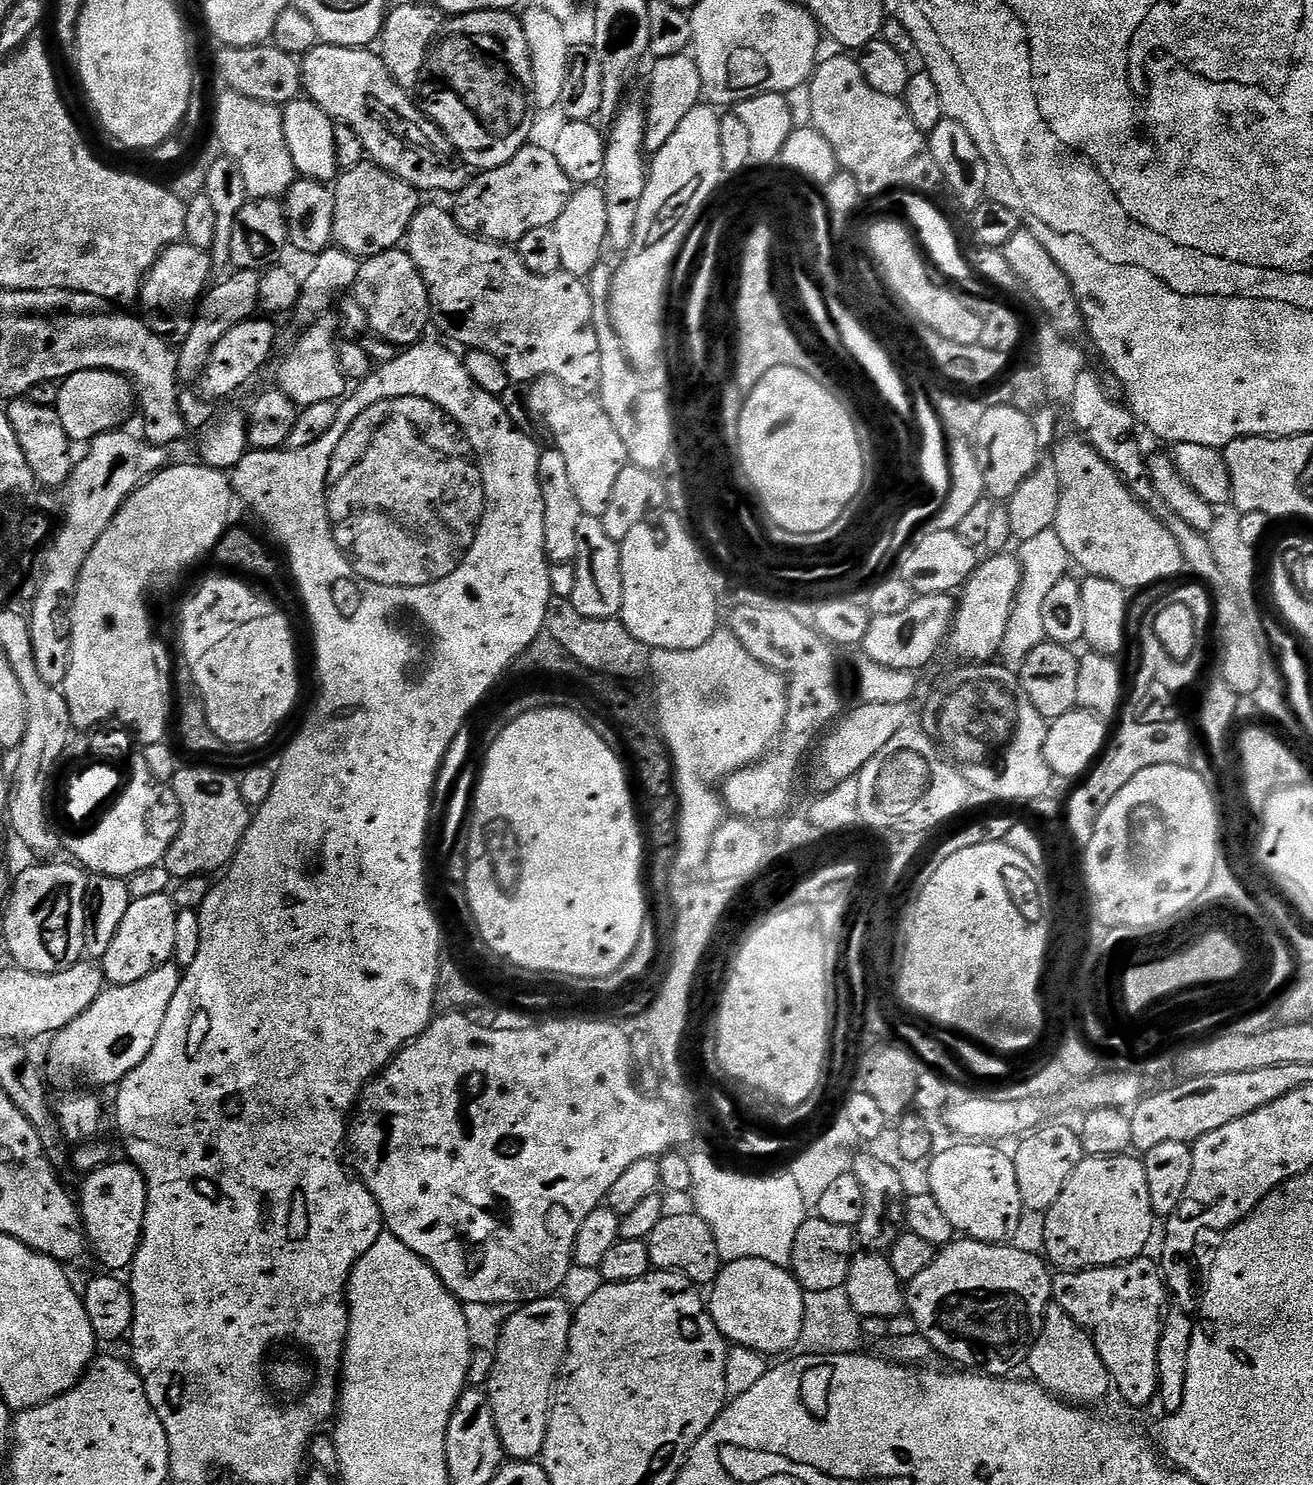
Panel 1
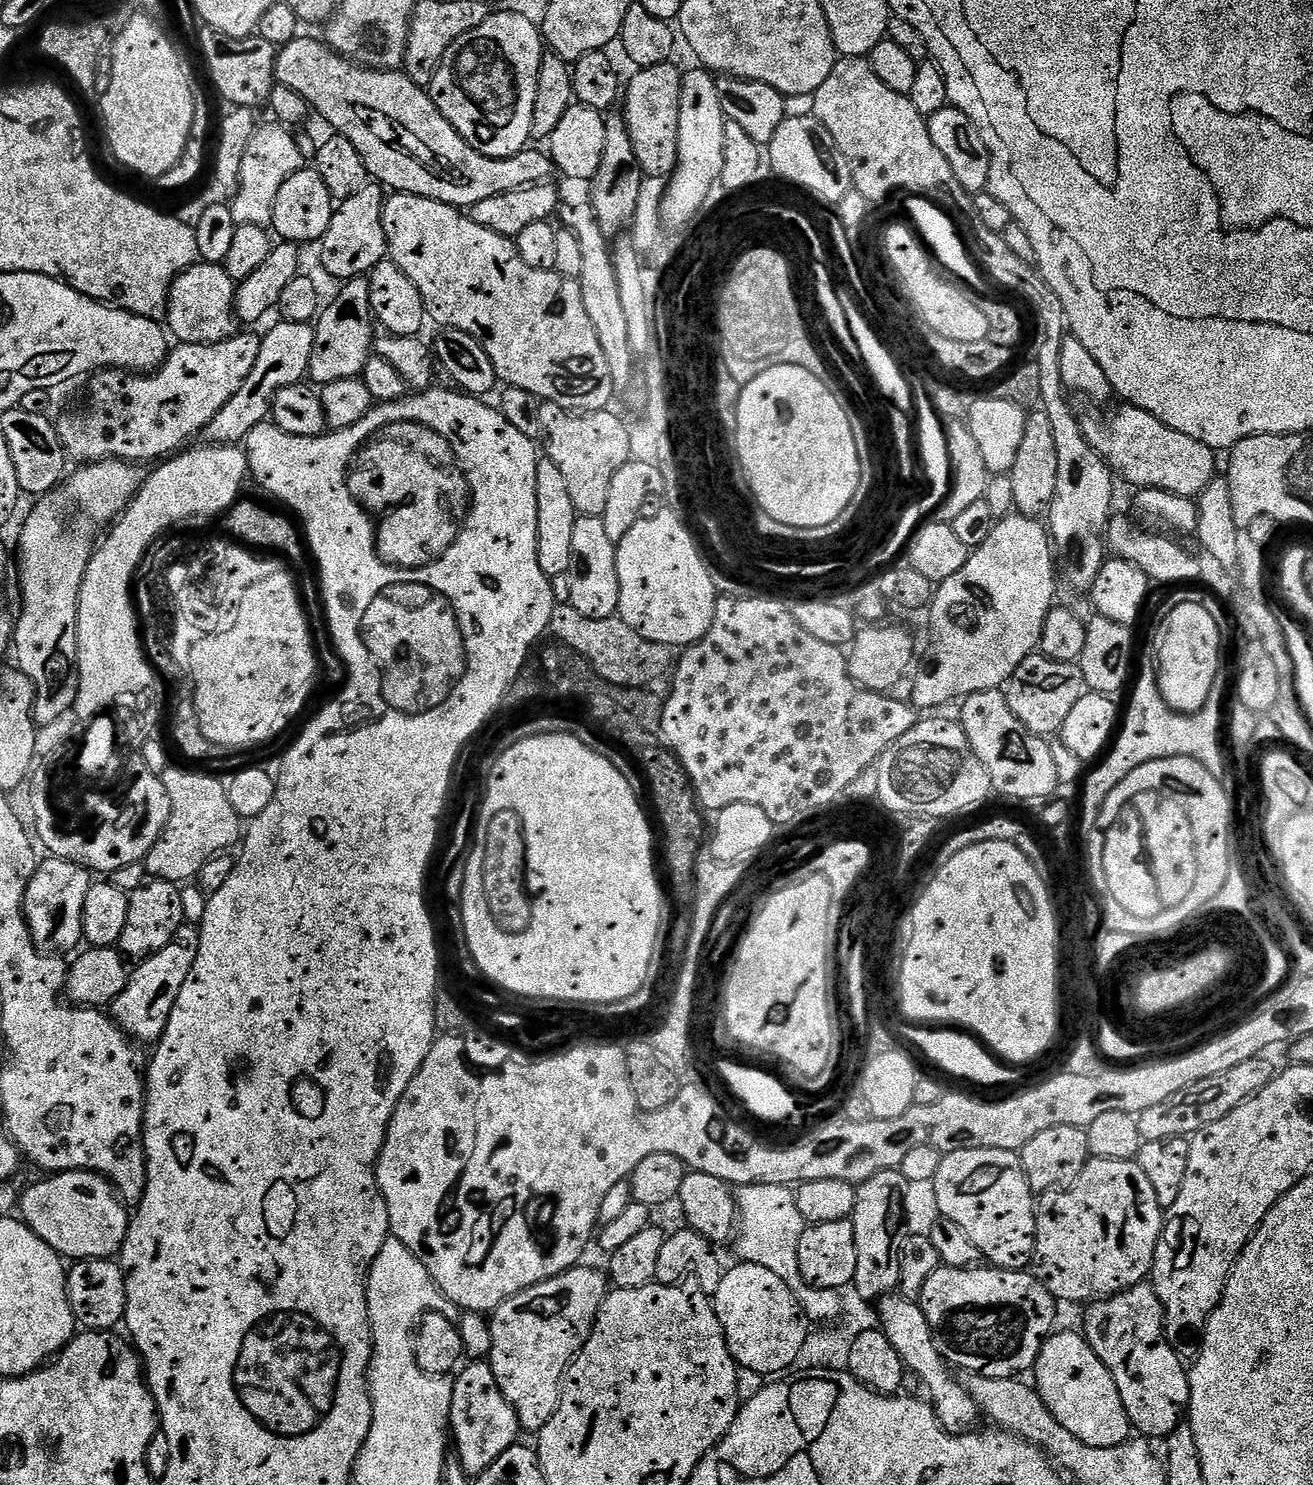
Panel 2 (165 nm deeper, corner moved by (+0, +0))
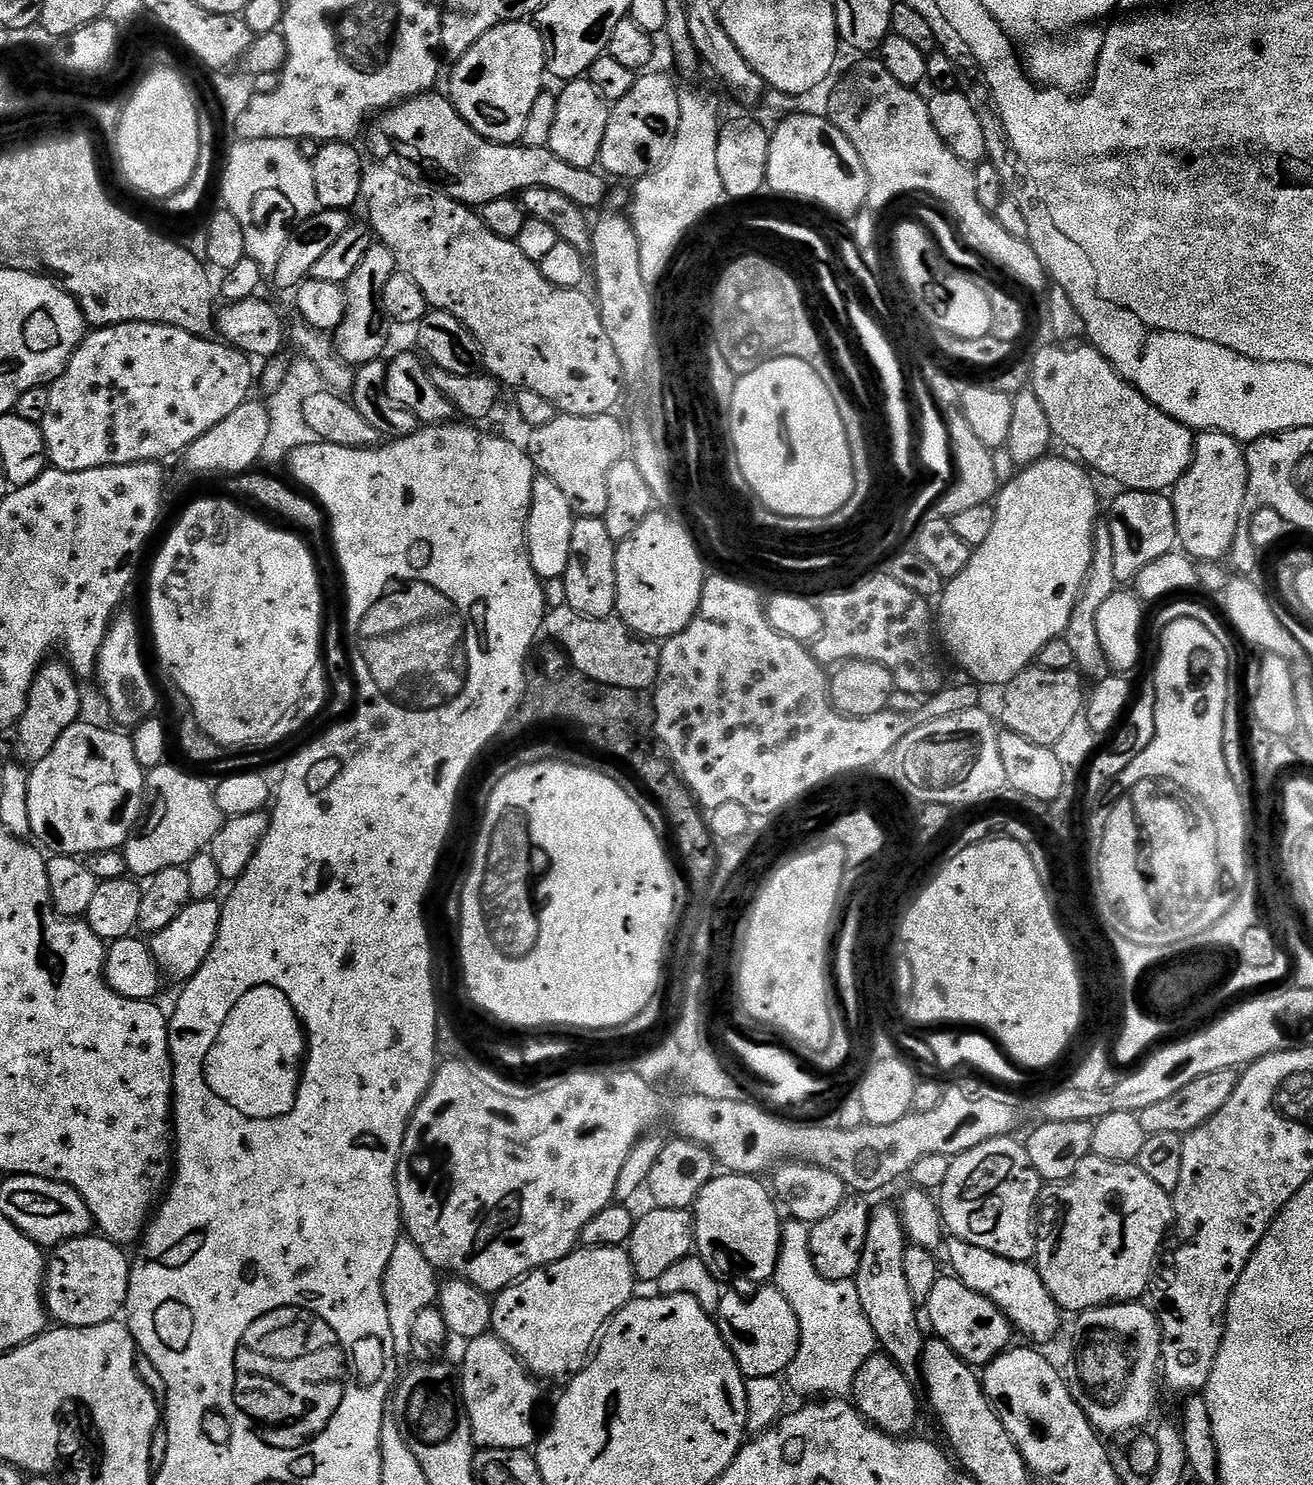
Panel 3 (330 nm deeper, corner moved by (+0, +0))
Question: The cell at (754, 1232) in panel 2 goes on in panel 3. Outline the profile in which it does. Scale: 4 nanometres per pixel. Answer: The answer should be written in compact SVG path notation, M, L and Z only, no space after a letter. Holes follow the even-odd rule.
M789 1219L783 1225L784 1241L780 1243L778 1266L774 1277L774 1287L784 1295L786 1302L794 1306L794 1314L798 1314L800 1327L800 1349L790 1362L786 1373L786 1384L804 1398L844 1398L852 1391L852 1383L862 1370L864 1363L877 1355L878 1345L874 1326L870 1326L870 1318L866 1318L866 1310L862 1310L862 1302L858 1298L855 1279L827 1280L818 1274L810 1254L810 1228L800 1220Z

